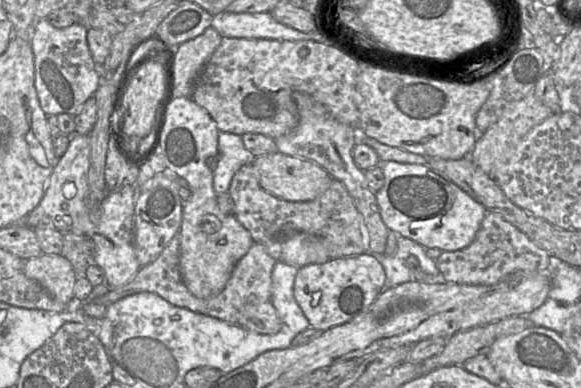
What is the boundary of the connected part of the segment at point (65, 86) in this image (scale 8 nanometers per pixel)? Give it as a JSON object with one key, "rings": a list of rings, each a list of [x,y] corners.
{"rings":[[[47,18],[38,19],[34,25],[31,46],[34,55],[35,89],[40,106],[46,115],[66,113],[75,116],[99,87],[99,75],[88,47],[87,31],[88,28],[79,22],[66,28],[56,28]]]}

